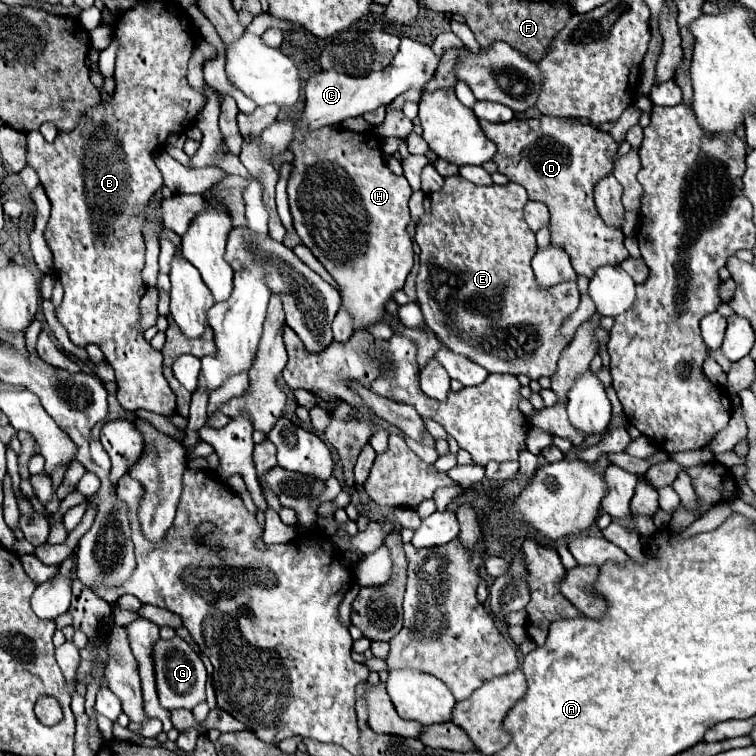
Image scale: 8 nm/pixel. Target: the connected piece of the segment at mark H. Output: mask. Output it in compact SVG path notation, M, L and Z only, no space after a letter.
M321 128L309 136L297 136L289 146L295 152L291 178L287 184L289 208L293 226L301 242L335 278L343 308L353 318L353 330L367 330L385 316L385 306L393 300L397 290L403 290L405 278L413 266L413 244L407 234L409 224L409 196L411 188L403 176L395 176L381 156L381 146L375 134Z

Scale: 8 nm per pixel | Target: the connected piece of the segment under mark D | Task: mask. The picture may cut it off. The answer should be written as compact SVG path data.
M541 116L537 120L513 118L503 124L479 120L479 124L487 138L497 144L493 160L499 166L499 172L511 182L521 184L527 190L529 200L547 204L551 212L551 242L569 254L577 274L591 278L599 266L619 266L629 258L623 244L623 230L607 226L593 200L597 180L613 172L611 156L617 150L617 144L613 144L613 138L607 132L599 132L595 126L581 124L575 118L553 116Z

